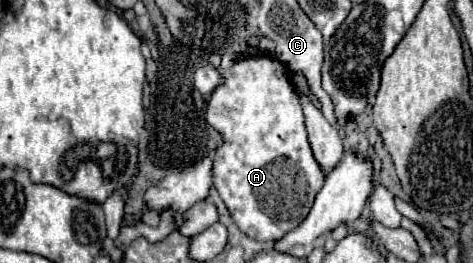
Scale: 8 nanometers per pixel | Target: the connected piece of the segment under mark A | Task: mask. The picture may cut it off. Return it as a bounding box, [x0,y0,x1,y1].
[205,55,325,241]

